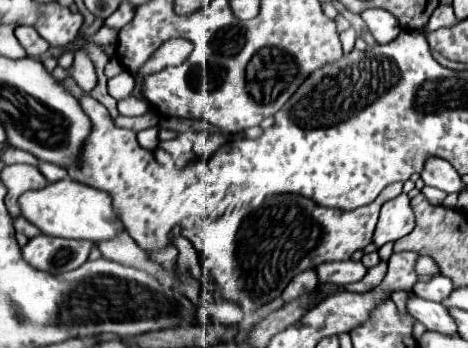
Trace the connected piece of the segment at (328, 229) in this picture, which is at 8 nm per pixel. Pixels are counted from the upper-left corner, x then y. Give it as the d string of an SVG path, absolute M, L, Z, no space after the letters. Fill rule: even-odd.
M402 182L393 183L383 189L371 205L351 213L315 205L311 199L295 193L283 193L267 197L259 209L241 205L217 219L187 215L177 225L181 226L181 235L191 241L201 259L205 291L211 297L219 295L225 301L237 303L241 309L253 311L277 299L297 273L327 261L347 261L353 251L373 243L371 239L381 205L400 195L402 189ZM243 301L251 305L241 305Z

